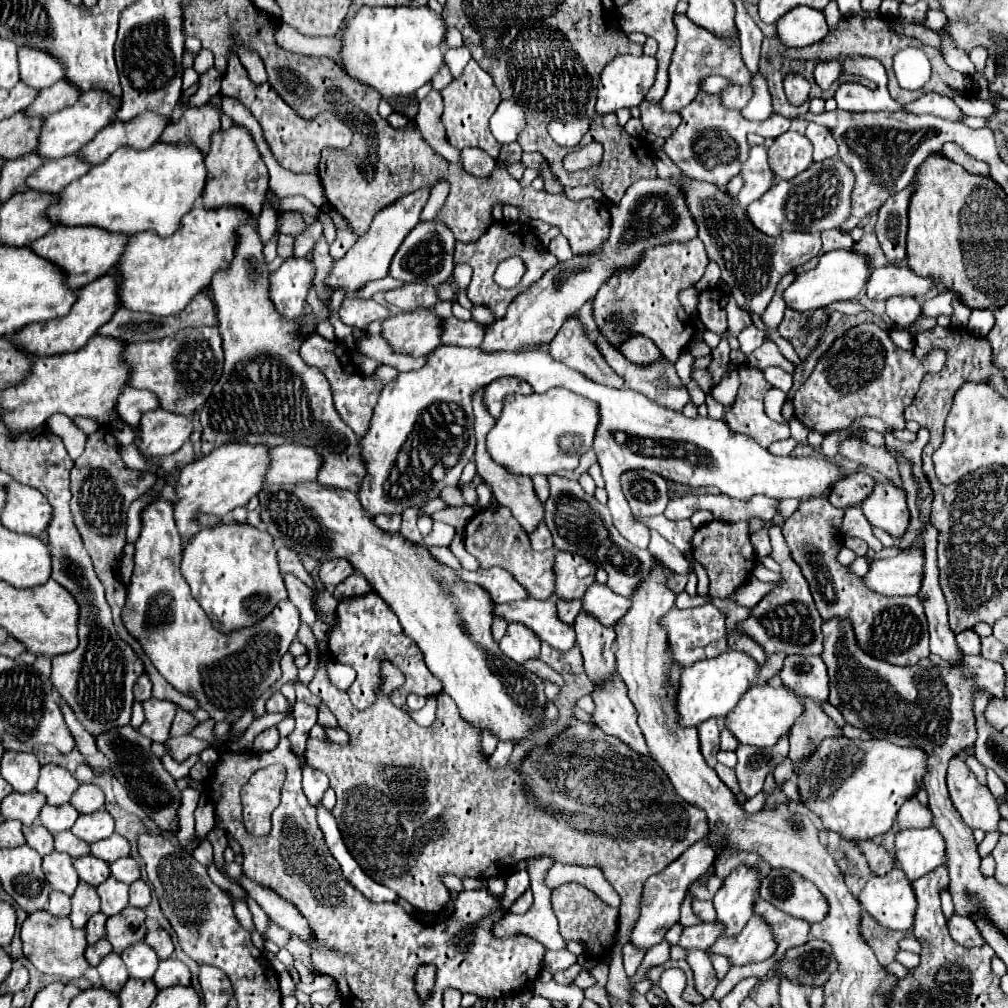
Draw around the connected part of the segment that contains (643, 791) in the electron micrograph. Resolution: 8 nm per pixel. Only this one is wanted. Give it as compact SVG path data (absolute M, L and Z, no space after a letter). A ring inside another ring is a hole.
M321 654L315 676L309 682L309 690L329 706L339 726L351 736L349 746L309 738L303 756L299 756L301 764L305 758L307 766L327 774L337 794L333 816L351 856L367 876L395 890L399 898L405 898L423 912L441 912L449 900L449 890L437 880L441 868L451 868L459 878L493 878L499 870L507 870L519 860L537 856L551 856L557 862L581 866L599 866L621 899L618 939L609 964L606 989L616 999L628 1002L631 993L621 950L630 942L633 924L639 916L643 884L709 832L705 814L673 792L673 784L669 784L669 778L657 768L651 756L643 756L625 742L605 734L599 726L575 718L571 718L569 726L549 744L535 748L523 758L519 768L507 764L505 768L493 770L489 756L481 748L481 732L459 716L459 708L453 704L451 696L445 692L439 694L437 720L429 728L423 728L389 699L391 691L405 681L399 668L388 660L383 660L380 668L383 683L373 706L367 710L351 706L347 692L329 682L325 654ZM639 816L647 818L651 830L639 830Z

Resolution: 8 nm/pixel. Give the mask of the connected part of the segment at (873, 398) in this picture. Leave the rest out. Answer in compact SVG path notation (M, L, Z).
M859 324L857 328L851 328L849 332L845 332L845 336L835 340L835 344L821 356L811 378L797 390L797 394L793 398L795 416L809 430L819 430L821 434L843 430L843 428L851 426L853 418L857 418L857 416L875 416L875 418L881 418L889 428L901 430L901 428L905 428L903 412L913 402L913 398L919 390L919 382L929 372L931 374L940 372L945 365L946 358L946 351L943 349L931 350L923 359L919 360L913 351L898 348L886 351L885 362L883 362L883 330L877 328L875 324Z

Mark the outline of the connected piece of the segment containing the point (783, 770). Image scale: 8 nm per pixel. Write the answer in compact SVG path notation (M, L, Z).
M785 760L783 764L779 764L779 766L775 768L775 772L773 772L775 784L777 784L779 788L783 788L783 784L785 784L791 776L793 776L793 766L789 764L789 760Z

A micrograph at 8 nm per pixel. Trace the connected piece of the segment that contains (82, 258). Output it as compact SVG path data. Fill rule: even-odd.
M55 226L45 236L35 240L31 244L31 250L35 254L55 262L57 266L61 266L67 274L67 282L71 288L83 288L85 284L111 272L119 264L123 252L127 248L127 240L129 240L129 236L125 236L125 234L105 232L103 228L95 228L95 226L89 226L89 228L85 228L85 226Z

